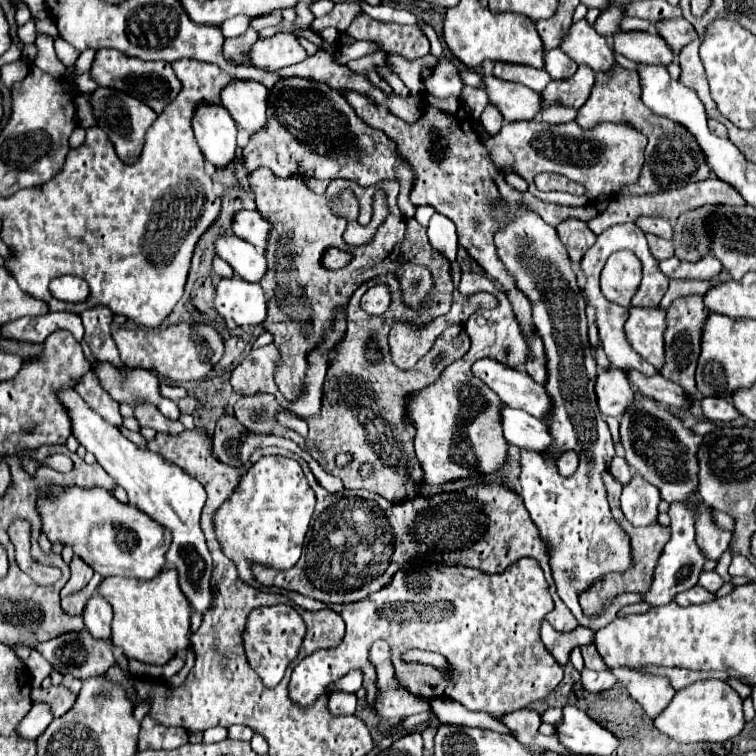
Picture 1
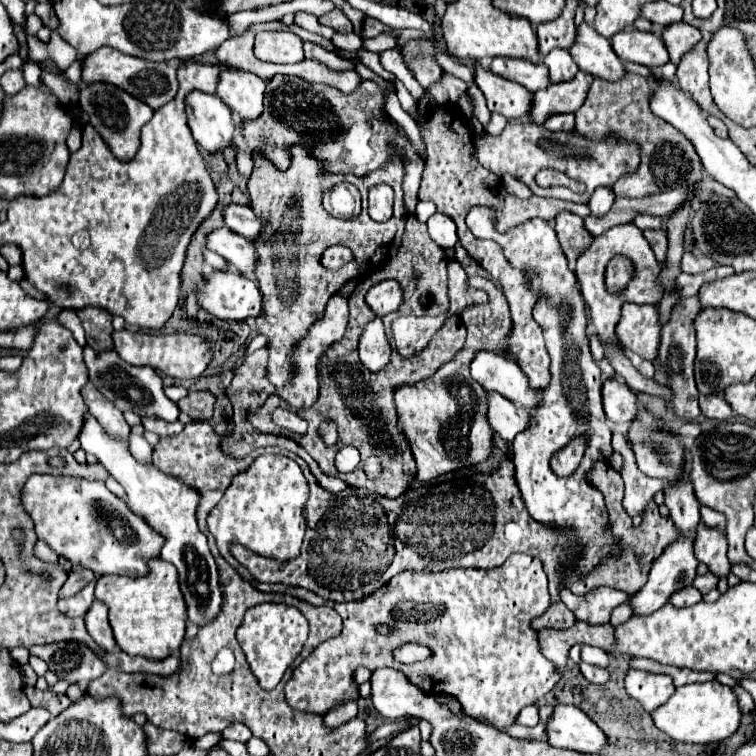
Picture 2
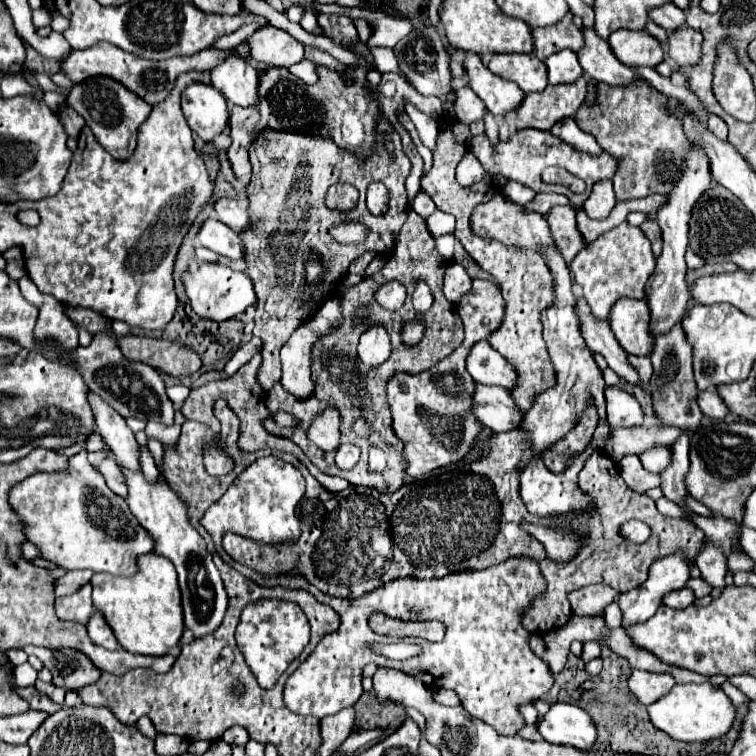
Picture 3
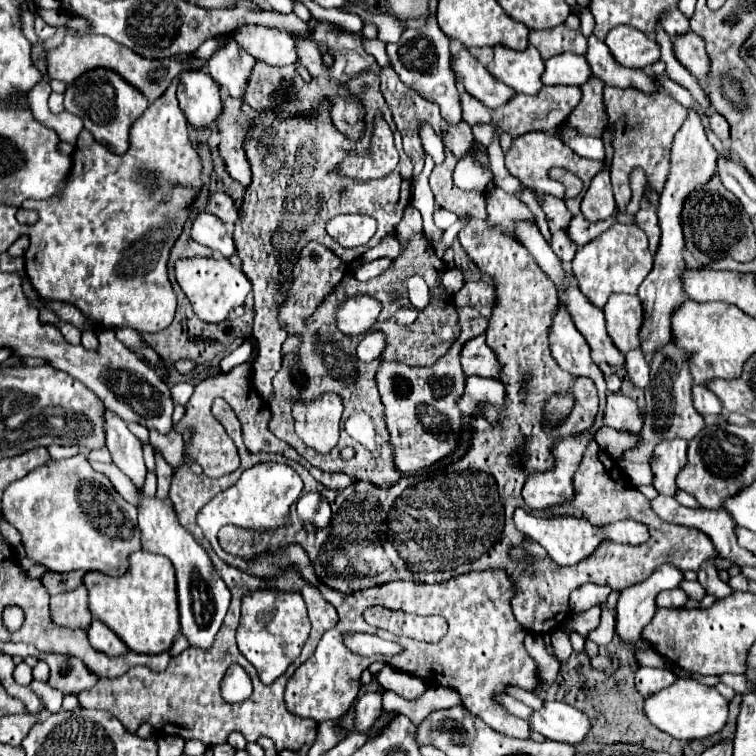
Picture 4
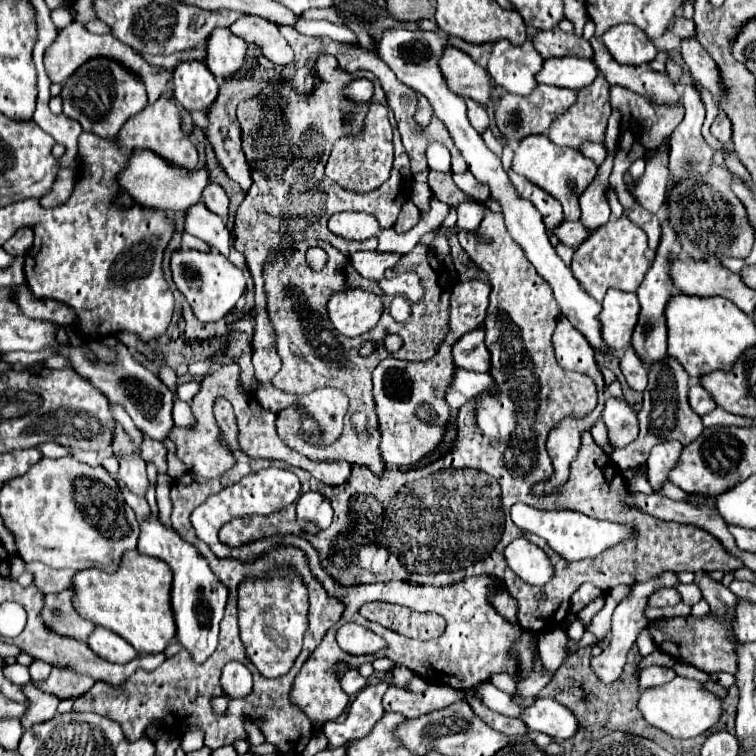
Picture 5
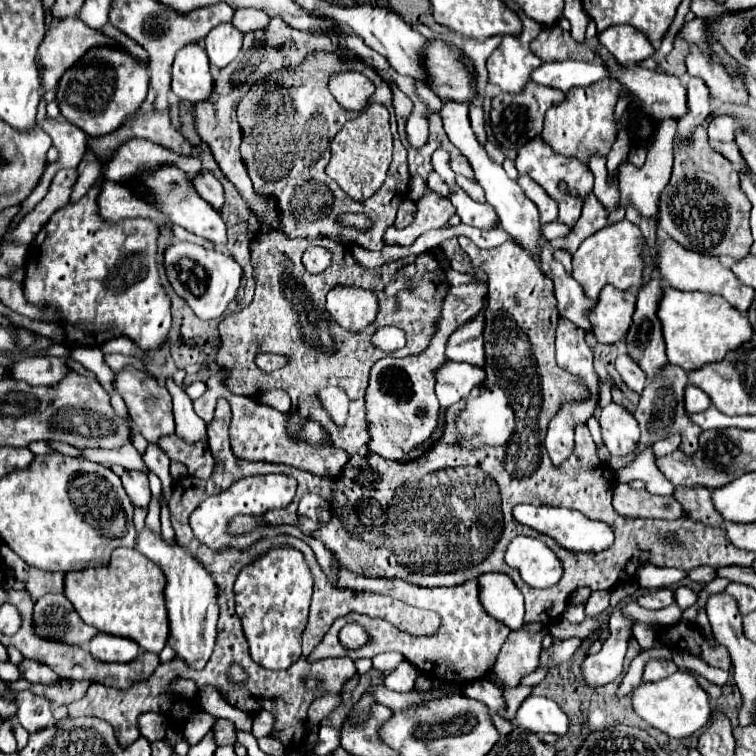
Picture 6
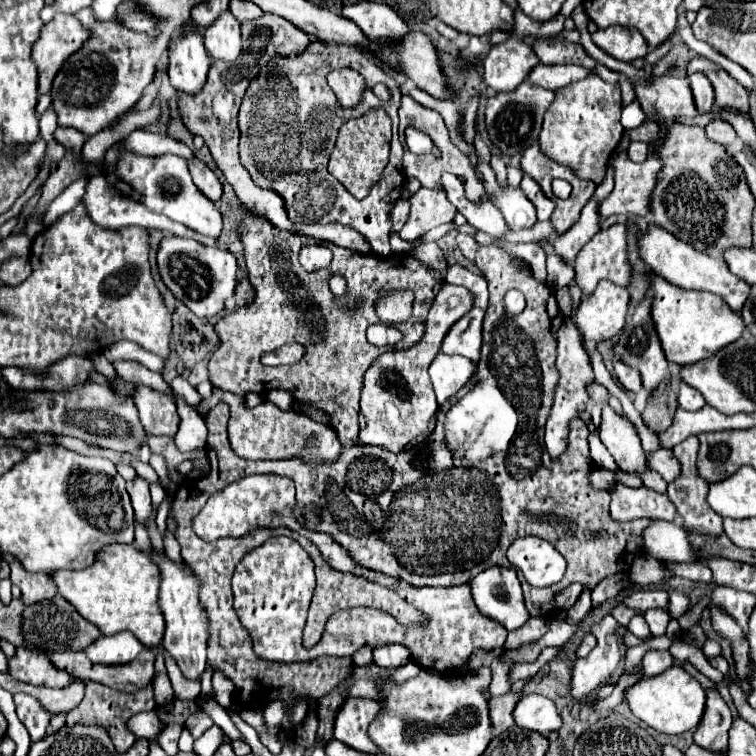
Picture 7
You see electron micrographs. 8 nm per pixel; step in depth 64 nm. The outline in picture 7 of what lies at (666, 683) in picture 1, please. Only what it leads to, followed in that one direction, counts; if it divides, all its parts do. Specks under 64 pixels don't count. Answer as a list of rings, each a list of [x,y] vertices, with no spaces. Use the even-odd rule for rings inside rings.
[[[662,650],[662,652],[648,652],[642,660],[642,668],[644,668],[644,676],[652,678],[658,676],[662,672],[666,672],[668,668],[672,668],[672,656]]]

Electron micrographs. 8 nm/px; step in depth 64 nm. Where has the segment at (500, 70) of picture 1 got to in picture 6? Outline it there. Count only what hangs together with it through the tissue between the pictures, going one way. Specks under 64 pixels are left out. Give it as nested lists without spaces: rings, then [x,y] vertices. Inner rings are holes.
[[[514,6],[514,12],[518,12],[522,18],[522,34],[518,38],[502,38],[500,46],[490,54],[486,66],[490,82],[500,86],[502,92],[520,94],[530,82],[532,70],[542,64],[542,60],[530,50],[530,42],[546,26],[538,26],[530,18],[524,18],[518,6]]]

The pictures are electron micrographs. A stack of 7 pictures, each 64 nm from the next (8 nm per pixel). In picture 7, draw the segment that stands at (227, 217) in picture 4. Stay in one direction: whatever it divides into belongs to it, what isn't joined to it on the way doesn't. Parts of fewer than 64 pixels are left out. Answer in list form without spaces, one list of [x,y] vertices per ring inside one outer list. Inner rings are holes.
[[[194,158],[194,162],[188,164],[190,168],[190,174],[192,174],[192,180],[194,184],[198,186],[198,190],[212,202],[218,202],[220,196],[222,196],[222,184],[220,180],[216,178],[216,174],[204,164],[200,162],[198,158]]]

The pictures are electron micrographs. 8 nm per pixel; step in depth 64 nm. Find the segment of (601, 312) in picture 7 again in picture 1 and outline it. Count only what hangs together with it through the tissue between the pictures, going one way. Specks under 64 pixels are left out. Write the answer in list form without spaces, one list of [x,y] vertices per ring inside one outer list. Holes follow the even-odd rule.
[[[630,308],[624,330],[634,350],[656,366],[656,370],[662,370],[666,312],[662,308]]]

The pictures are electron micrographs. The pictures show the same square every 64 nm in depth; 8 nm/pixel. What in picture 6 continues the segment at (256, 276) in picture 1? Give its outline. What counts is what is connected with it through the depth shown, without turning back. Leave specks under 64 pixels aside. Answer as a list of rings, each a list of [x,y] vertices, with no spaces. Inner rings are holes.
[[[164,166],[152,174],[148,174],[144,178],[146,186],[152,188],[158,196],[158,200],[162,202],[162,210],[166,210],[166,214],[170,214],[170,220],[182,228],[186,228],[188,232],[196,234],[196,236],[202,236],[210,242],[214,242],[216,248],[220,248],[222,252],[226,252],[226,226],[224,226],[224,220],[222,216],[206,202],[202,200],[194,188],[186,186],[186,178],[182,178],[182,174],[178,174],[178,170],[170,168],[170,166]]]

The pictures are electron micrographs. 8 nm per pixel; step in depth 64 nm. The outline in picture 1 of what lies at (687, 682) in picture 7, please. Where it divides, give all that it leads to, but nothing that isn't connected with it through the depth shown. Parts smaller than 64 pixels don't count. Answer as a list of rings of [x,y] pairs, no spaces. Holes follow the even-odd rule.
[[[704,680],[676,692],[668,708],[654,720],[656,728],[676,742],[726,742],[744,728],[742,698],[722,680]]]

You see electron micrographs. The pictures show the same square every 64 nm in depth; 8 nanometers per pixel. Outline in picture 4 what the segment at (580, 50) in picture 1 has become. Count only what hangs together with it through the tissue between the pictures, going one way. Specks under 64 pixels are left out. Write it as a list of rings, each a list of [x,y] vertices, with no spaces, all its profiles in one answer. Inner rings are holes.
[[[590,34],[588,38],[588,50],[584,58],[590,66],[592,76],[602,78],[606,86],[618,86],[618,88],[638,86],[640,90],[658,90],[652,76],[644,74],[644,70],[632,70],[618,64],[606,42],[598,40],[594,34]]]

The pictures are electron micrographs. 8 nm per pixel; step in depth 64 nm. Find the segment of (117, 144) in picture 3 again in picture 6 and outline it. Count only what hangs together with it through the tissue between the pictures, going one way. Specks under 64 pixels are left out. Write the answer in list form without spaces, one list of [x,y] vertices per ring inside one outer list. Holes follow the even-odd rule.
[[[94,48],[76,66],[72,66],[58,84],[58,104],[62,116],[82,128],[88,136],[104,136],[122,126],[122,122],[140,110],[148,92],[146,66],[122,48]]]

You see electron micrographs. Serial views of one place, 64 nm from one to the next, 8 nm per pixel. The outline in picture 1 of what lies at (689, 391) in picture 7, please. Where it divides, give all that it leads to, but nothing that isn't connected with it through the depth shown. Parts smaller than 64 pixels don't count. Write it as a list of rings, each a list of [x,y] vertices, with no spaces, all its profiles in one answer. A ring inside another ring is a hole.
[[[702,398],[700,404],[702,404],[704,416],[712,422],[734,422],[740,416],[734,404],[724,398]]]

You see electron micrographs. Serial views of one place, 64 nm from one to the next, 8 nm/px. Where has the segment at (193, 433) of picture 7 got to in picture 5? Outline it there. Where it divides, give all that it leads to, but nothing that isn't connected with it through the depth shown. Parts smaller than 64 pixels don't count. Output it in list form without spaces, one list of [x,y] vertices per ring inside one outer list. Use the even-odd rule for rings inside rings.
[[[160,366],[158,370],[158,378],[170,388],[170,390],[176,390],[176,372],[170,368],[170,366]],[[178,398],[174,400],[172,417],[176,426],[192,426],[194,424],[194,416],[192,416],[190,406]]]

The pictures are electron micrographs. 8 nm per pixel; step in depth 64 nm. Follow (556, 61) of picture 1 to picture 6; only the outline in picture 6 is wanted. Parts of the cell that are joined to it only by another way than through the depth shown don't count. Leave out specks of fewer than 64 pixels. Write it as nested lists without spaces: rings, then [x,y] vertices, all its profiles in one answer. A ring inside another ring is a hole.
[[[558,60],[558,62],[544,62],[538,70],[534,70],[532,80],[536,84],[544,84],[558,90],[570,90],[576,86],[588,86],[606,78],[606,70],[598,60],[594,62],[580,62],[580,60]]]

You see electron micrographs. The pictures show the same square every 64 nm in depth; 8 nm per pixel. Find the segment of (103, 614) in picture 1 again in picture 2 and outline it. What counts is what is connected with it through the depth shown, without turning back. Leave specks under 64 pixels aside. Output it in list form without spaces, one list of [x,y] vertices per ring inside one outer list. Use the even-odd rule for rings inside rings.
[[[94,600],[90,610],[86,612],[86,630],[92,636],[92,640],[102,646],[104,650],[112,650],[116,646],[114,636],[112,636],[112,628],[108,622],[108,608],[104,602]]]

